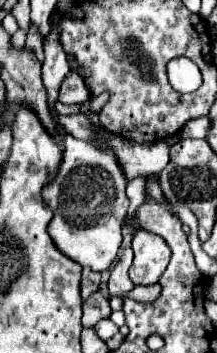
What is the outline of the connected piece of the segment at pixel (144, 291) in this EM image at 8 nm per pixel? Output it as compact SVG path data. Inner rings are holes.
M155 284L155 286L135 286L132 290L129 290L129 294L123 294L119 298L131 298L131 300L137 300L137 302L153 302L161 292L161 286Z

